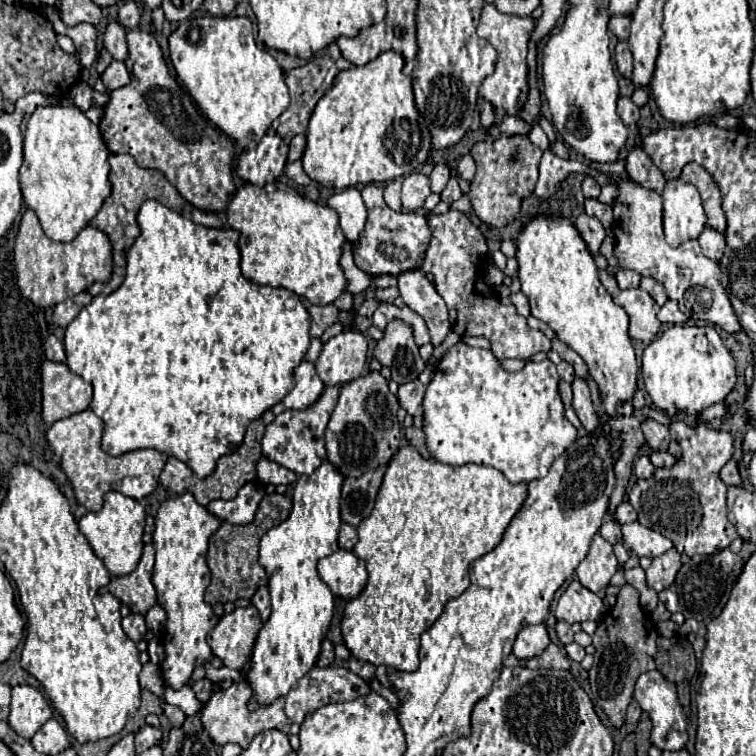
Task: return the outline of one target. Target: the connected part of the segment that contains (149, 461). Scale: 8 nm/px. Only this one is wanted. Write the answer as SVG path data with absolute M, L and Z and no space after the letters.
M83 410L79 414L73 414L69 418L57 420L49 430L47 430L47 440L61 456L61 468L65 470L67 478L73 484L75 498L81 506L85 506L89 512L101 510L103 498L109 490L121 492L129 498L141 500L149 496L157 484L159 484L159 474L165 466L165 458L161 452L145 448L145 450L133 450L121 456L109 456L99 448L99 416L93 414L93 410Z

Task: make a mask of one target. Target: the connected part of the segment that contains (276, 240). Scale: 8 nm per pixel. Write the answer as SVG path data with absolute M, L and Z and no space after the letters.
M281 182L263 188L243 184L227 206L227 224L239 232L241 272L247 280L285 290L287 286L295 286L295 290L307 286L303 296L319 306L331 304L343 294L347 282L339 258L345 236L333 208L311 202Z

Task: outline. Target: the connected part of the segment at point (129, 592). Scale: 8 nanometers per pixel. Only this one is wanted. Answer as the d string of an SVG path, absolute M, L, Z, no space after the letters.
M145 544L139 566L127 576L113 578L109 584L109 592L127 604L135 614L147 614L147 610L157 604L157 592L151 582L153 562L155 550L151 544Z

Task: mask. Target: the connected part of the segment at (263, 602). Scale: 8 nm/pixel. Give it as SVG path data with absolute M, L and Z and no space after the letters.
M261 586L261 590L257 590L257 594L251 598L251 602L259 610L261 622L267 622L269 614L271 614L271 602L269 602L269 590L267 590L267 586Z

